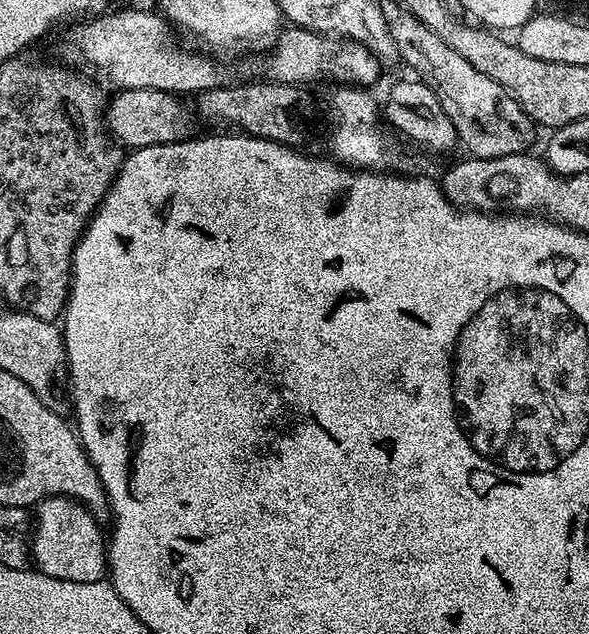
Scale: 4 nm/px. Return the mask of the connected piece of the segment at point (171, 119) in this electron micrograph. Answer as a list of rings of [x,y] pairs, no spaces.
[[[121,89],[116,94],[114,99],[112,96],[108,100],[105,108],[105,125],[118,144],[126,148],[129,146],[129,149],[154,147],[160,143],[180,143],[182,139],[188,139],[194,134],[194,112],[191,107],[189,112],[185,104],[188,102],[182,96],[174,95],[172,91],[155,89]]]

